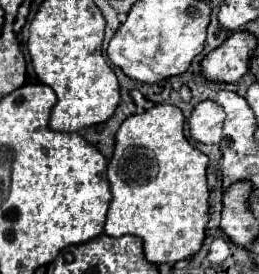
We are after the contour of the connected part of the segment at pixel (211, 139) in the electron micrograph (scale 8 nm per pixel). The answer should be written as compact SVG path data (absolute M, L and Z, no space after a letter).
M213 100L199 102L189 118L191 136L203 144L219 144L223 136L225 112Z

